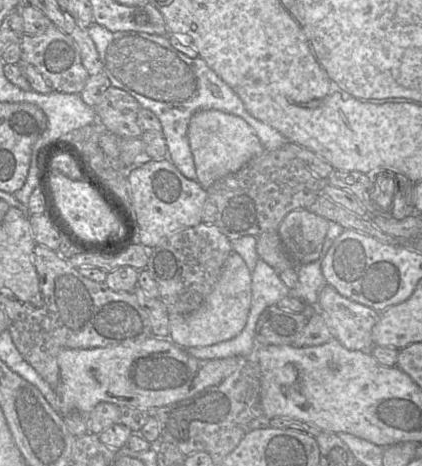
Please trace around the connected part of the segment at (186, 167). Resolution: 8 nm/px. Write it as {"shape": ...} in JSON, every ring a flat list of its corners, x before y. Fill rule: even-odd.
{"shape":[[99,24,88,30,95,43,103,72,111,86,119,88,147,110,154,113,162,126,167,145,167,159,189,180,196,180,196,169,188,141,188,126,192,116,203,110,218,110,238,116,255,131,265,151,284,147,288,140,279,131,254,117,240,97,202,58,190,58,178,51,163,35,142,32,112,32]]}

